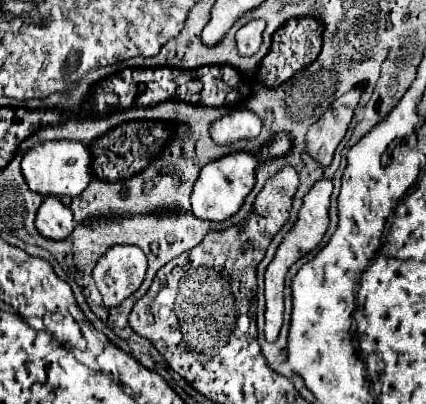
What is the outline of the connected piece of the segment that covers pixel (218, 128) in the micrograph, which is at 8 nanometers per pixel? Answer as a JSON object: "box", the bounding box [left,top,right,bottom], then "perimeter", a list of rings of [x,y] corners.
{"box":[211,110,261,144],"perimeter":[[[233,110],[211,124],[211,138],[217,144],[233,144],[237,140],[257,138],[261,132],[261,118],[251,110]]]}

